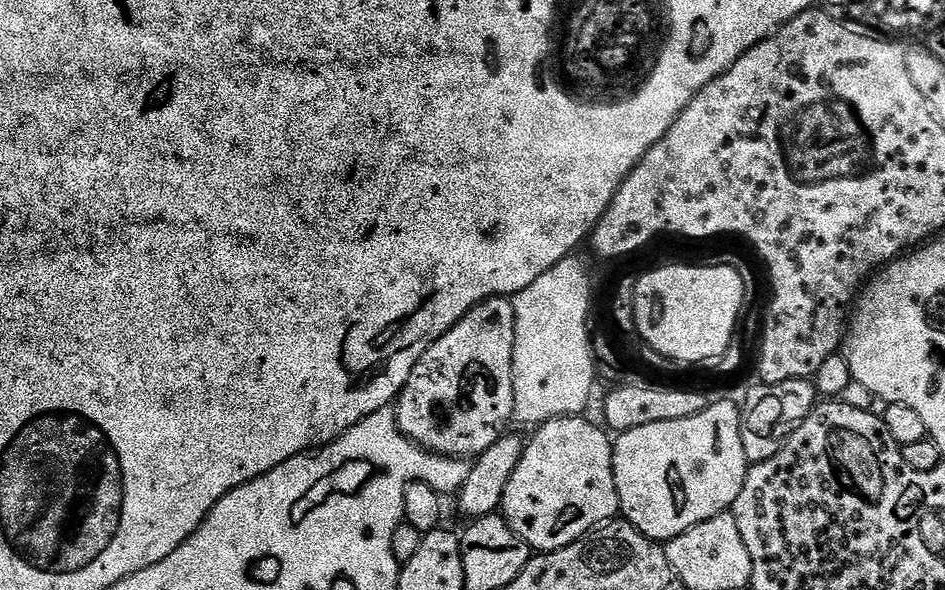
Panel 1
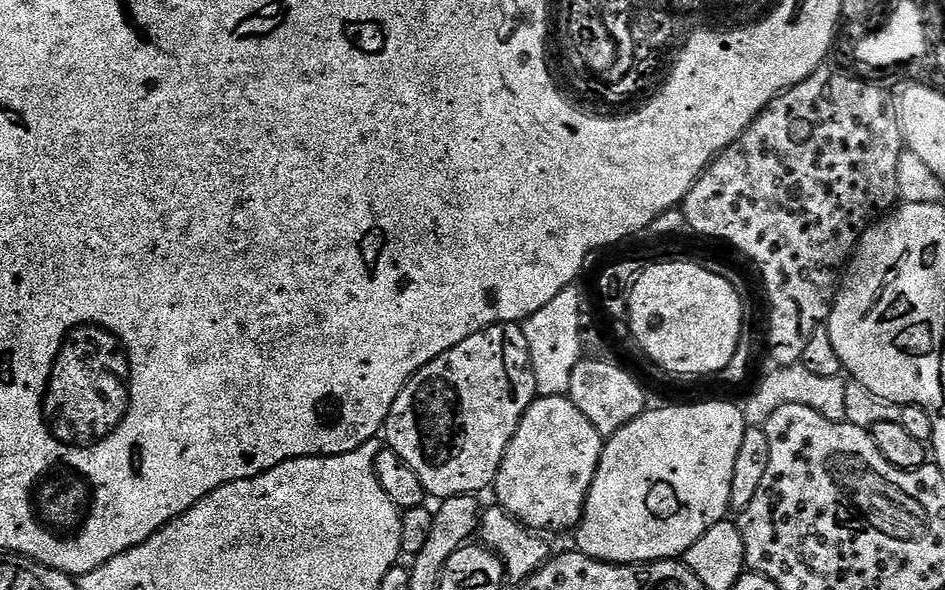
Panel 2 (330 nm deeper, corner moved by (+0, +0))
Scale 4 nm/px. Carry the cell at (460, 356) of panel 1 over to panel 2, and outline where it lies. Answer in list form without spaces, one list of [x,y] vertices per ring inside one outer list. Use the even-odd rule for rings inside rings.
[[[495,324],[478,334],[474,334],[470,338],[466,338],[462,342],[458,342],[458,346],[446,350],[446,354],[434,358],[434,362],[422,366],[422,370],[415,372],[406,382],[406,386],[401,394],[398,394],[398,398],[394,400],[394,404],[390,408],[389,414],[387,414],[386,422],[382,429],[382,436],[385,445],[392,452],[398,454],[418,474],[419,481],[422,482],[425,493],[429,497],[434,496],[434,499],[441,500],[454,496],[480,494],[483,488],[491,489],[495,485],[496,475],[502,466],[502,458],[518,430],[525,410],[531,406],[532,401],[537,399],[537,396],[536,370],[530,358],[530,350],[524,337],[523,327],[520,324]]]

